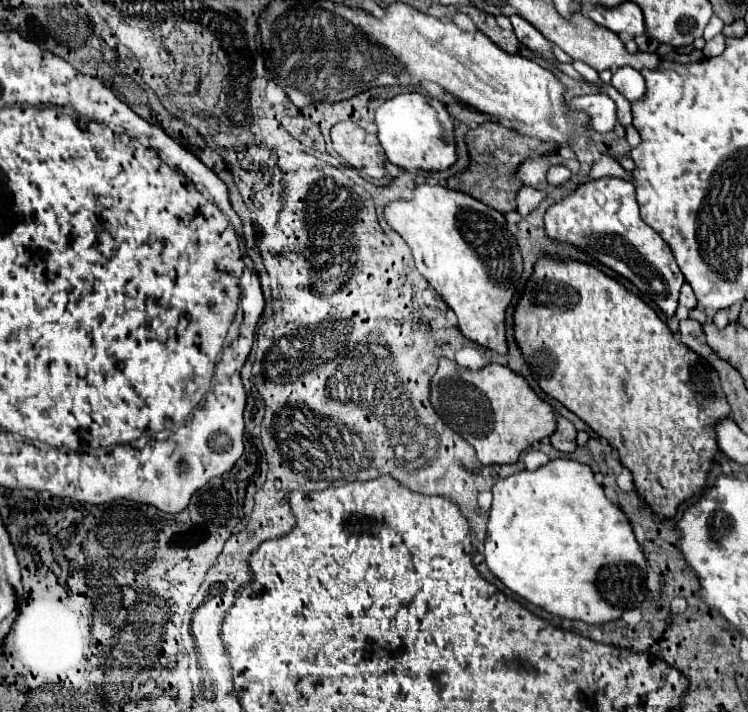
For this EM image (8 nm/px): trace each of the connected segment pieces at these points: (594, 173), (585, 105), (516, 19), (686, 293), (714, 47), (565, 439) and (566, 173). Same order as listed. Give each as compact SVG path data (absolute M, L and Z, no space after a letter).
M602 155L590 171L590 179L600 179L600 177L618 177L618 179L624 179L624 181L636 185L636 179L618 161L614 161L608 155Z
M594 93L594 95L582 95L574 97L570 101L574 109L582 109L590 115L590 127L598 133L608 133L616 127L616 103L606 93Z
M512 15L510 21L512 21L514 33L516 33L516 37L520 39L522 45L526 45L526 47L532 49L532 51L542 53L548 61L554 59L554 55L552 55L552 51L550 51L550 41L544 39L544 35L542 35L534 25L530 25L530 23L528 23L526 19L522 19L520 15Z
M688 283L682 285L682 293L680 293L680 301L678 301L682 307L686 309L694 309L696 307L696 297L694 297L694 291Z
M718 35L718 37L714 37L712 41L706 41L704 55L706 55L706 57L716 57L716 55L722 55L722 51L724 51L724 49L726 49L724 35Z
M556 415L556 431L550 435L550 443L558 451L572 453L576 449L576 429L574 429L574 425L568 419Z
M554 165L554 167L550 167L550 169L548 169L546 179L548 179L548 185L552 185L552 187L564 187L564 185L568 185L568 183L570 183L572 173L570 173L570 169L568 169L568 167Z

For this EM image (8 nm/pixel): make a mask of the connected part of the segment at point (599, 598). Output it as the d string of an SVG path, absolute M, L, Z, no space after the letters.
M554 459L554 461L550 461L548 465L544 465L536 471L520 471L520 473L506 477L506 479L496 481L494 487L492 487L492 495L494 495L494 501L492 501L492 509L490 509L490 517L488 517L484 557L486 557L486 565L492 571L492 575L496 575L512 593L516 593L518 597L526 599L532 605L546 609L552 615L566 617L566 619L580 619L580 621L586 621L586 623L592 623L592 625L616 621L624 611L640 607L640 603L646 599L646 595L648 595L648 589L646 589L648 563L644 559L644 553L642 553L640 545L636 543L636 539L632 535L632 527L628 525L626 515L620 511L618 505L614 505L604 495L604 489L594 481L594 473L590 471L588 465L582 465L582 463L572 461L572 459Z

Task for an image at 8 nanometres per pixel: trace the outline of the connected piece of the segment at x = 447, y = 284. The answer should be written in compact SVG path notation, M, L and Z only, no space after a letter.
M428 179L416 181L412 193L414 193L412 199L392 201L384 207L386 223L398 235L404 237L416 259L416 269L436 289L436 293L446 301L446 305L456 313L462 335L486 349L506 353L504 313L512 301L512 295L516 293L516 283L522 275L522 257L516 239L506 227L504 215L470 197L468 193L440 185L430 185Z

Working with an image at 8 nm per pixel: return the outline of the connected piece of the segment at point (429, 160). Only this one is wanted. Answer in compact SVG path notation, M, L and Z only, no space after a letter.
M404 93L388 99L376 109L374 123L378 127L378 139L384 149L384 155L390 163L404 167L408 171L440 171L448 169L456 161L454 147L454 125L446 107L432 97L420 93Z

